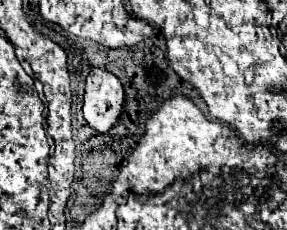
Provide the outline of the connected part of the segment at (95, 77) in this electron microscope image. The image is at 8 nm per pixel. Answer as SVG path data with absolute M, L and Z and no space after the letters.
M92 69L86 81L82 115L98 133L108 133L122 117L124 87L116 75L104 69Z

